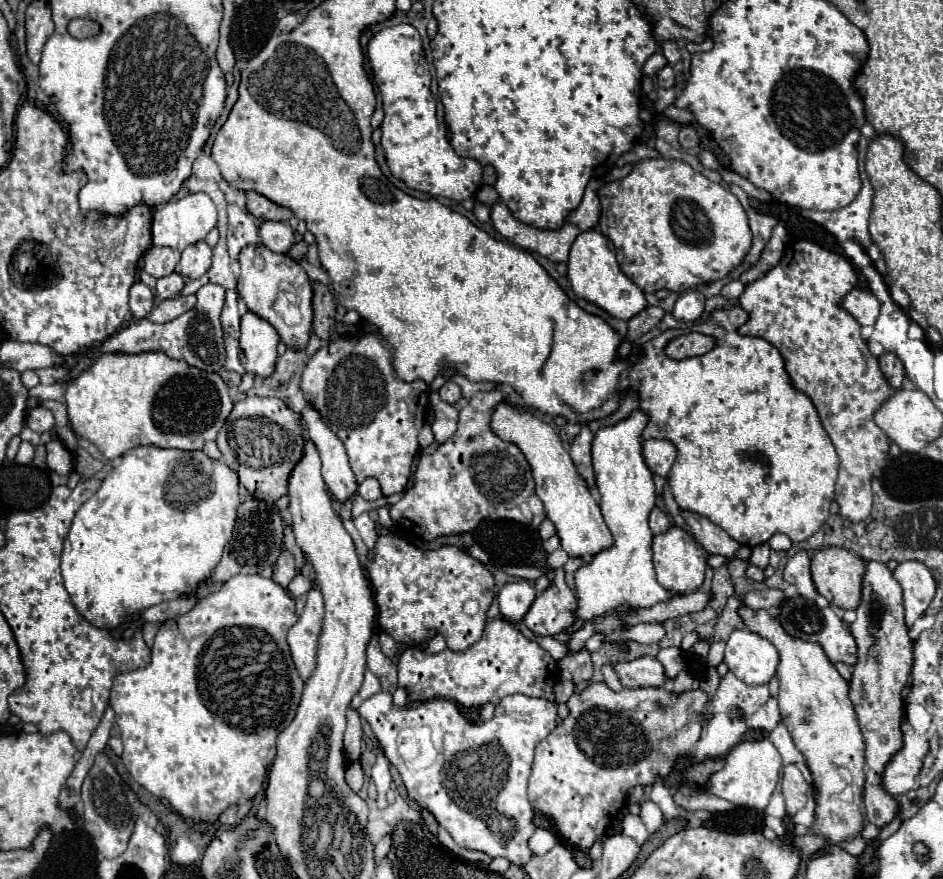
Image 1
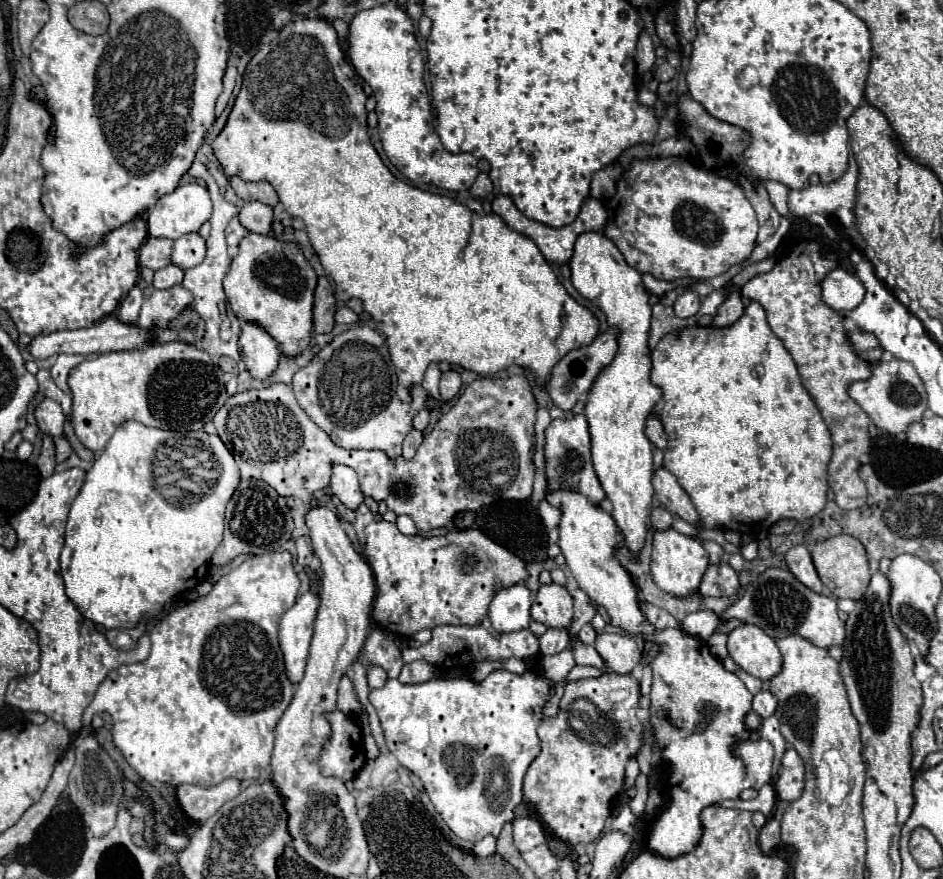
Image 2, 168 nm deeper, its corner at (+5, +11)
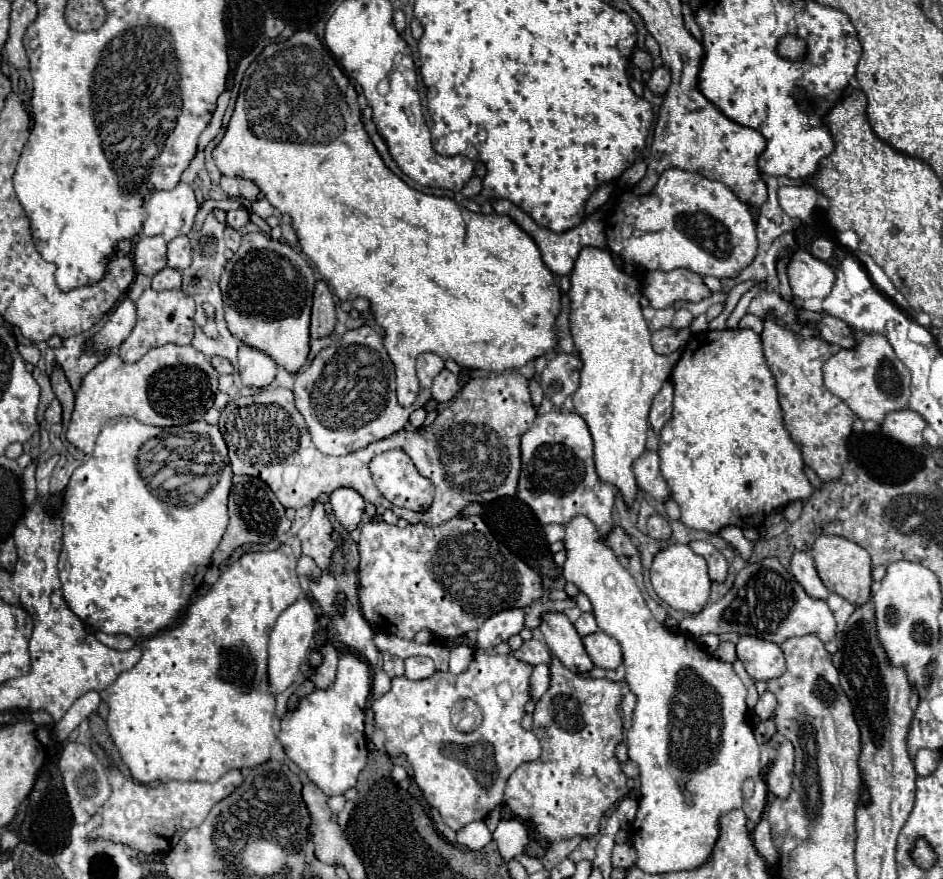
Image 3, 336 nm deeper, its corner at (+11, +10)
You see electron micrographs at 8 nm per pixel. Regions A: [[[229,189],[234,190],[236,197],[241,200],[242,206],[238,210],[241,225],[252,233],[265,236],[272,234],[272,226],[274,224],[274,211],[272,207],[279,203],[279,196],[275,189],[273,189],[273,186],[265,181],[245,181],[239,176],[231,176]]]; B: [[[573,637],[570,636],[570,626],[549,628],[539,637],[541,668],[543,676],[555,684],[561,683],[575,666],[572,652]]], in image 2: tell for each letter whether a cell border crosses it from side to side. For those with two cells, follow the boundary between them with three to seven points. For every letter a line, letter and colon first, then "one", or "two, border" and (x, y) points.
A: two, border (242, 203), (248, 200), (260, 200), (271, 207)
B: two, border (570, 645), (559, 652), (542, 656)

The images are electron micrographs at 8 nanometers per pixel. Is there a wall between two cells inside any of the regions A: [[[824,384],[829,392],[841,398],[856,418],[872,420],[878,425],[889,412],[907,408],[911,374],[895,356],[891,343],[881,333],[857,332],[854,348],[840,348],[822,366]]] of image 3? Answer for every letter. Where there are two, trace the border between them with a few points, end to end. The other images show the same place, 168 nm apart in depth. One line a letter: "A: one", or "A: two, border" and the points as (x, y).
A: one

